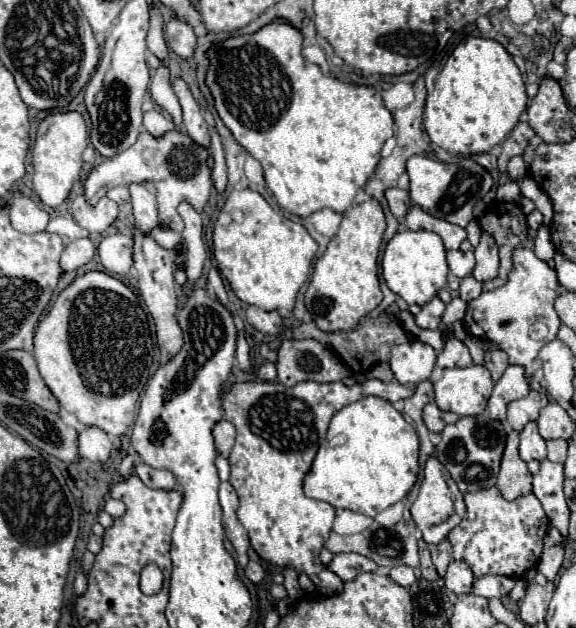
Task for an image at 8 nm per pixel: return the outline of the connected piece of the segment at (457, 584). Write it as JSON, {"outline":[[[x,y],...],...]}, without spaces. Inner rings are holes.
{"outline":[[[452,560],[448,564],[444,580],[446,580],[446,588],[458,596],[458,594],[468,594],[472,590],[474,574],[472,574],[472,570],[470,570],[470,566],[466,562]]]}

